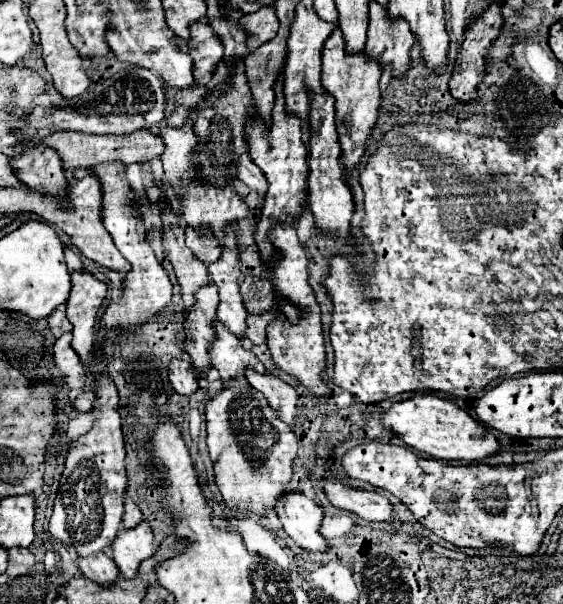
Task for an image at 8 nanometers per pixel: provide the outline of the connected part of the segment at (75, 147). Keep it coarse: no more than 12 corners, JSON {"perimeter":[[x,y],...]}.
{"perimeter":[[150,131],[54,133],[42,145],[66,167],[150,161],[164,151]]}

